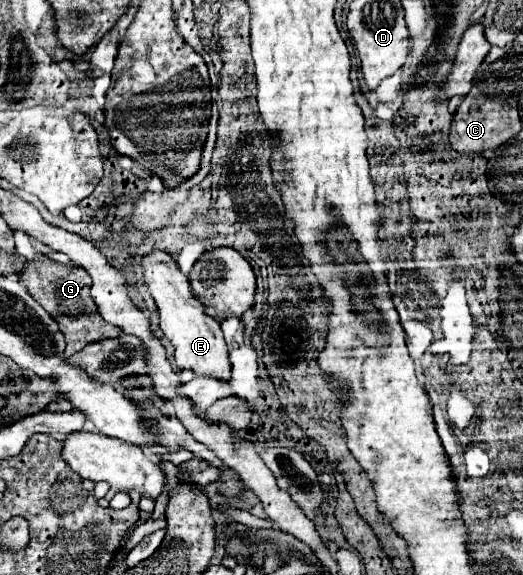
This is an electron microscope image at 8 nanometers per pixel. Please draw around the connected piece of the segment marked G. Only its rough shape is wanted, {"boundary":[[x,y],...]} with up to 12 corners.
{"boundary":[[29,261],[23,285],[59,323],[65,357],[119,337],[75,265]]}

